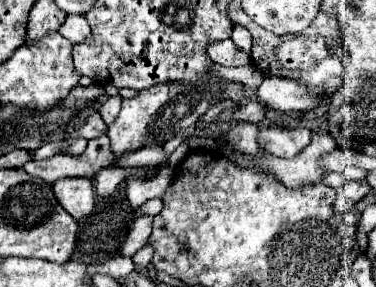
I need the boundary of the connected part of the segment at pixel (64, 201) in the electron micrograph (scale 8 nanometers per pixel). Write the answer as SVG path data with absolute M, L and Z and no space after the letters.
M90 178L58 180L52 188L54 188L58 202L76 220L82 220L82 218L90 216L90 212L94 212L96 192L94 192L94 184Z

